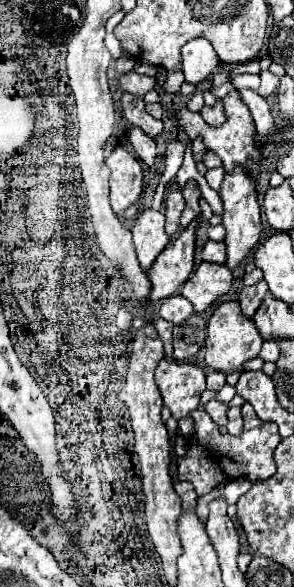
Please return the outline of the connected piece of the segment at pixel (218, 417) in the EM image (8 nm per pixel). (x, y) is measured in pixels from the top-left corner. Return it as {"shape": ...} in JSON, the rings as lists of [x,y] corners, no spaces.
{"shape":[[[209,400],[207,404],[205,404],[205,412],[213,418],[213,422],[215,424],[219,424],[219,426],[225,426],[227,424],[227,410],[229,410],[229,406],[225,404],[225,402],[219,402],[219,400]]]}

